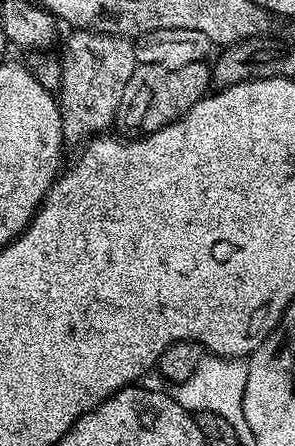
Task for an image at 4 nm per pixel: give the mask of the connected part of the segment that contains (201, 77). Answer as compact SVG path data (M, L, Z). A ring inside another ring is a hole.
M198 60L189 66L166 68L160 64L136 63L125 94L121 94L121 106L117 106L114 127L128 137L148 136L151 132L180 120L198 100L208 95L213 84L213 68L210 63Z

